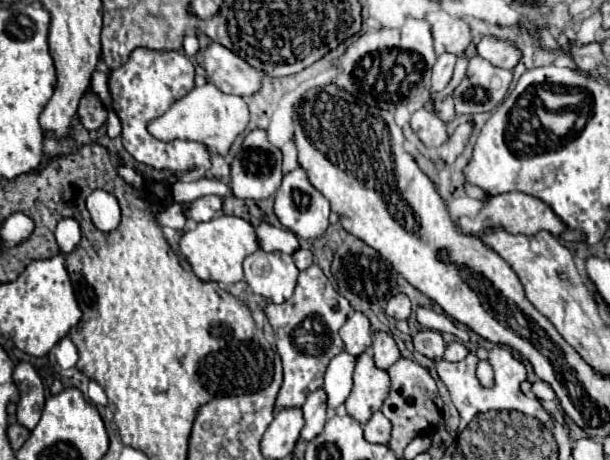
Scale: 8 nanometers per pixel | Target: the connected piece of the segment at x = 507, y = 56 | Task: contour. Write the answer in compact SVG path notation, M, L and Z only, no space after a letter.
M493 36L481 38L481 42L477 44L477 54L481 58L485 58L487 62L491 62L493 66L507 68L507 70L515 68L515 64L521 58L521 52L513 44L499 40L499 38L493 38Z

